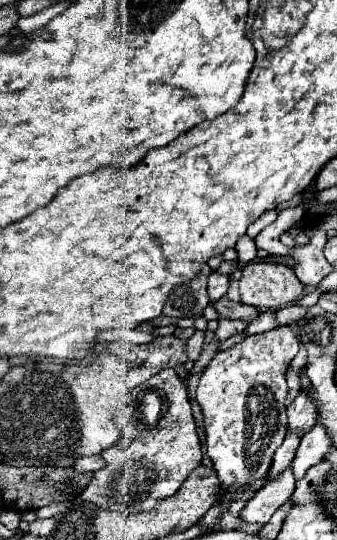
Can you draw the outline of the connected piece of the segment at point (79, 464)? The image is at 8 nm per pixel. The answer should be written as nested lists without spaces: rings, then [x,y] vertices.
[[[92,455],[92,457],[80,457],[76,463],[74,463],[74,469],[84,473],[84,471],[98,471],[104,467],[104,459],[100,455]]]

